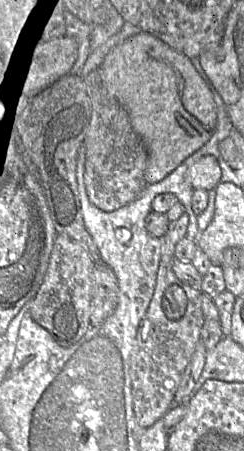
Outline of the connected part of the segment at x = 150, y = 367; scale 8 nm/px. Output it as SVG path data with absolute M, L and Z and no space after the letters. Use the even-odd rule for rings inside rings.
M184 213L169 223L165 236L161 237L161 261L154 293L139 325L131 354L133 411L137 423L143 428L152 426L173 407L175 393L200 340L200 331L205 320L201 307L202 292L180 281L173 272L175 246L186 237L188 223L189 216Z

